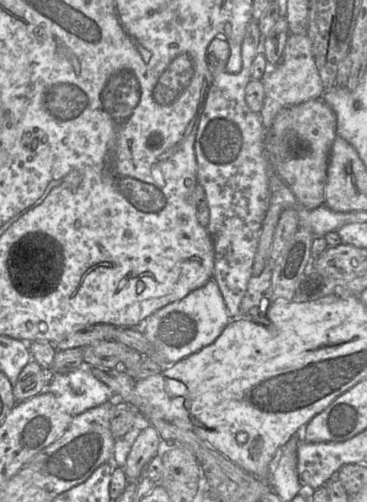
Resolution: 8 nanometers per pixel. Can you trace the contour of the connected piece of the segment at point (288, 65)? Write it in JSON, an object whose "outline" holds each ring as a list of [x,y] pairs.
{"outline":[[[307,33],[289,34],[281,61],[276,66],[268,68],[263,84],[264,105],[258,114],[265,130],[272,126],[282,109],[309,100],[321,99],[325,89],[315,64],[311,40]]]}

